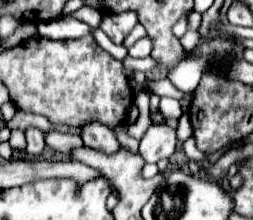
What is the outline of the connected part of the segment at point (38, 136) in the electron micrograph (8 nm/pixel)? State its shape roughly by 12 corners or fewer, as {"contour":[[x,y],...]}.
{"contour":[[29,127],[27,155],[41,155],[45,149],[43,131]]}

